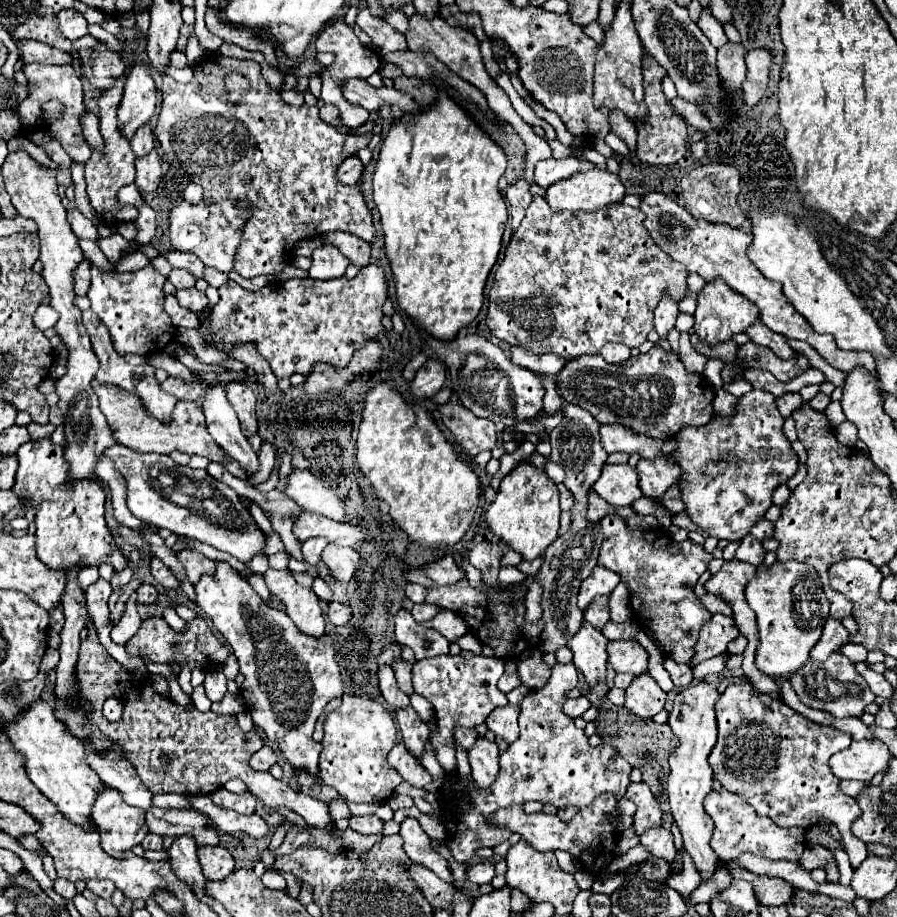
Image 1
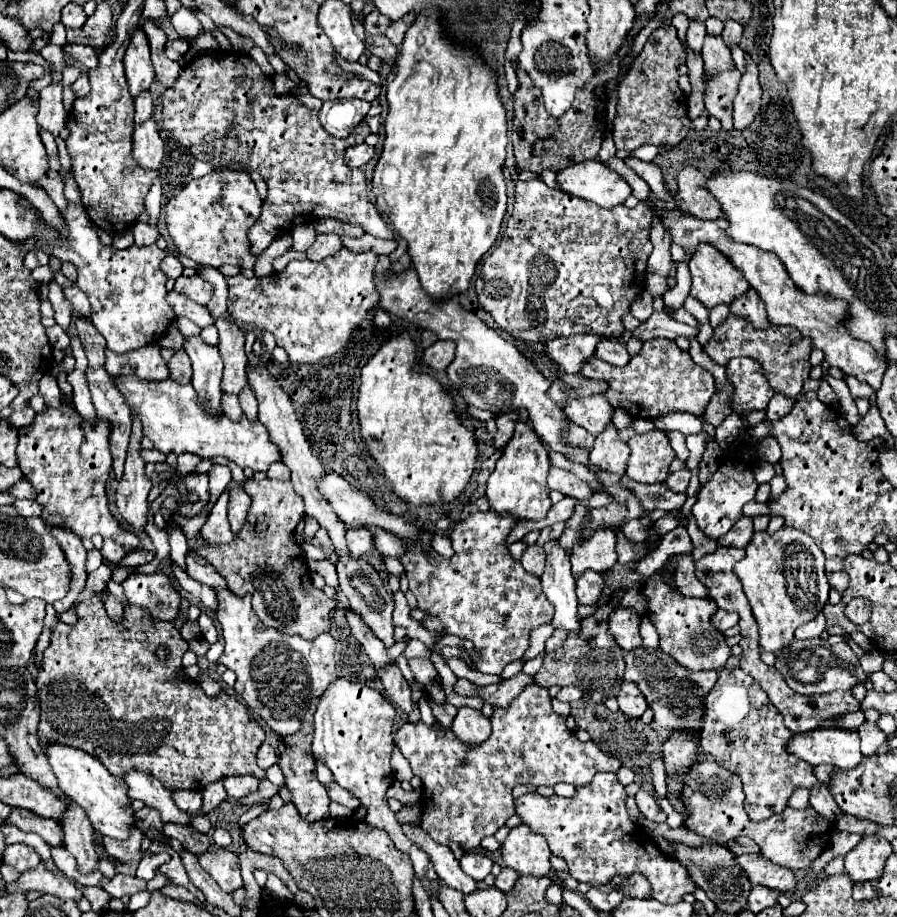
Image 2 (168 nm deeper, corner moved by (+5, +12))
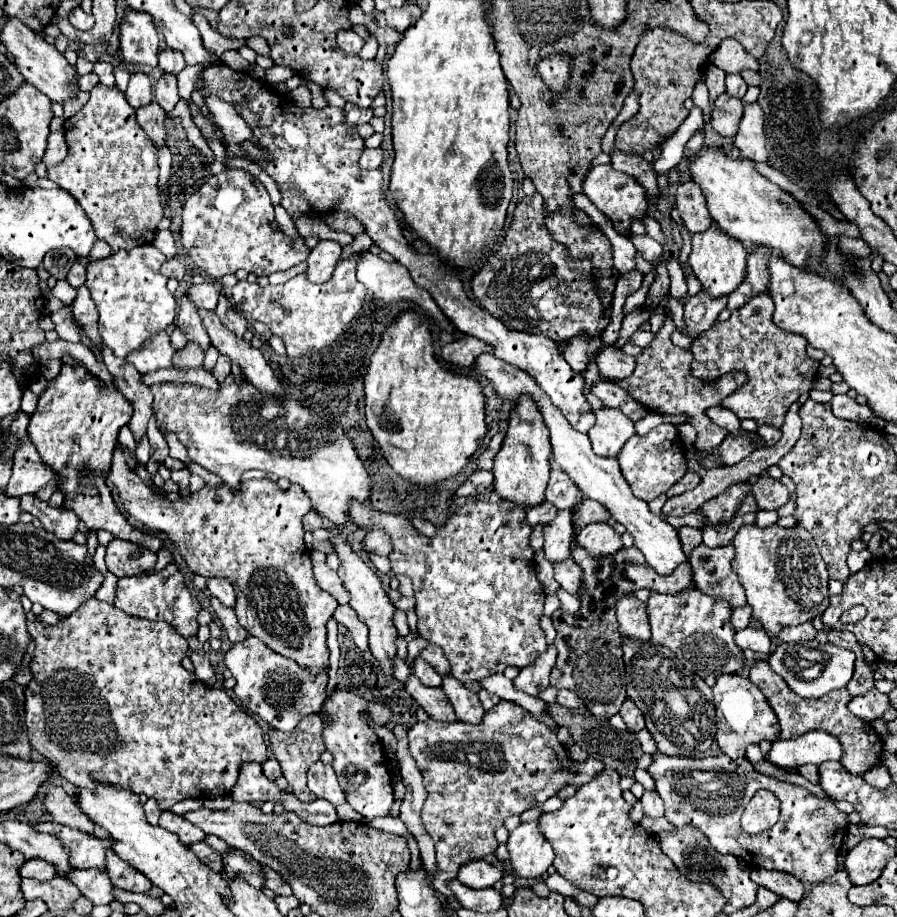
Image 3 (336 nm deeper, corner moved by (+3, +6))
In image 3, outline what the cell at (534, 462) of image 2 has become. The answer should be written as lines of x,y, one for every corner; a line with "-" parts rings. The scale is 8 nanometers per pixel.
528,396
516,404
510,420
504,444
494,460
494,492
500,496
500,500
508,500
514,504
526,504
526,506
538,506
546,502
546,484
550,476
550,438
548,428
540,416
540,410

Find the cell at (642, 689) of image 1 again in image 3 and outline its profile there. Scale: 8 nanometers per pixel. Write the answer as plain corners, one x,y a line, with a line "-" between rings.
630,698
624,700
624,704
622,704
622,708
620,708
620,714
622,714
626,726
628,726
632,732
638,732
638,730
644,728
644,716
642,716
642,712
638,710
638,706
636,706

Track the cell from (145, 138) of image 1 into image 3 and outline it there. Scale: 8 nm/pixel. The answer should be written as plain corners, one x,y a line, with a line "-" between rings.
132,74
128,90
126,90
126,98
128,98
128,104
132,108
136,108
136,110
142,108
142,106
148,106
152,102
150,76
146,76
146,74

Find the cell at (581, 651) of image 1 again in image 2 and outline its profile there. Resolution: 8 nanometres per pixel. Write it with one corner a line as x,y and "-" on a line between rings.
550,540
544,544
546,552
546,570
540,576
542,580
542,592
546,598
554,604
554,626
562,628
566,632
578,632
580,620
578,620
578,598
574,594
576,580
570,570
570,556
568,552
558,544
558,540

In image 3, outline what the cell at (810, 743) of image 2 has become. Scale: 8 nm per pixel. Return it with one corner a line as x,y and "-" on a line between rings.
808,732
796,740
776,740
770,754
770,762
778,766
802,766
822,764
828,760
842,760
844,748
840,740
828,732

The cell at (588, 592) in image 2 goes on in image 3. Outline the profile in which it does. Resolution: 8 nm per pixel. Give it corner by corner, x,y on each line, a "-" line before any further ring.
566,560
564,564
560,564
560,568
554,568
554,578
558,580
558,584
576,598
580,596
580,592
584,588
582,574
584,574
584,570
574,560

